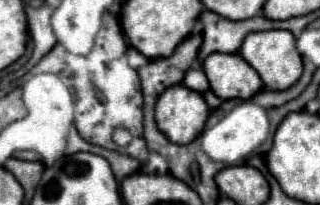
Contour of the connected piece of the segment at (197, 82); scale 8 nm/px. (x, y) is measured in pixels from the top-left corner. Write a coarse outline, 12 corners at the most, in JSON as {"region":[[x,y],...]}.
{"region":[[202,71],[186,73],[184,85],[198,93],[208,91]]}

